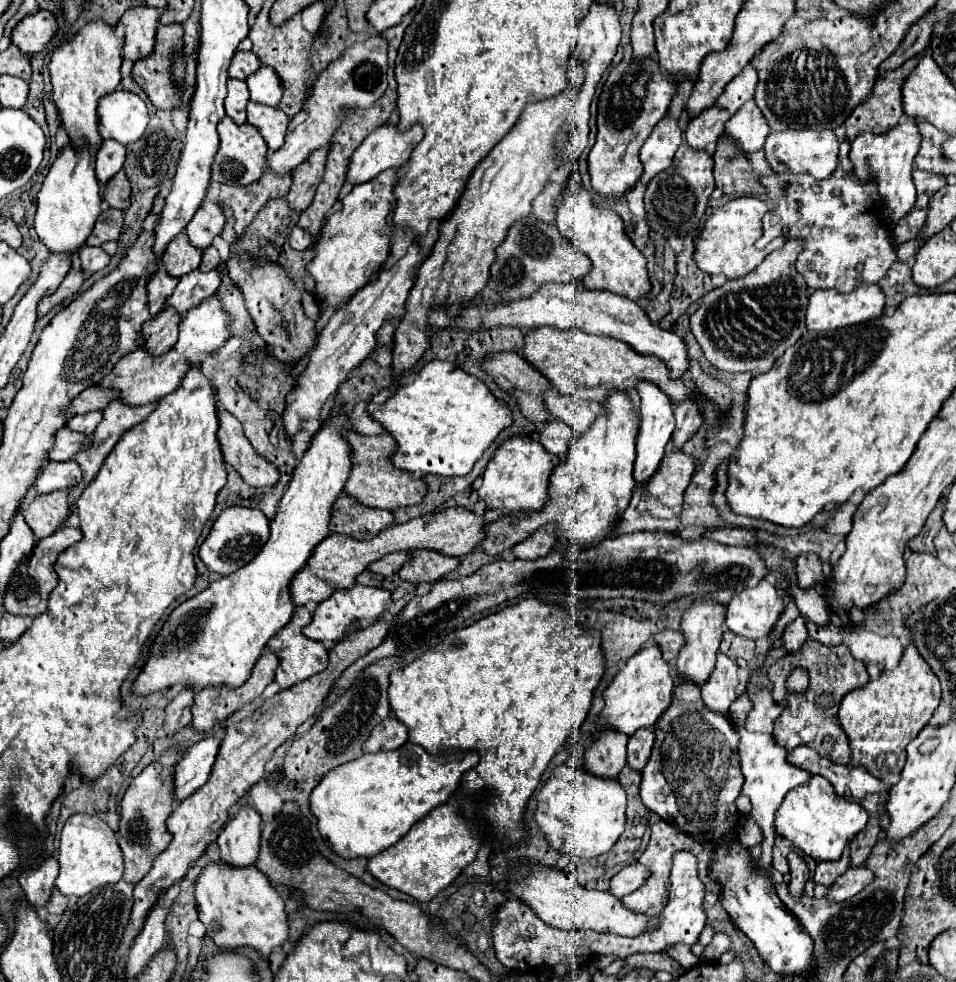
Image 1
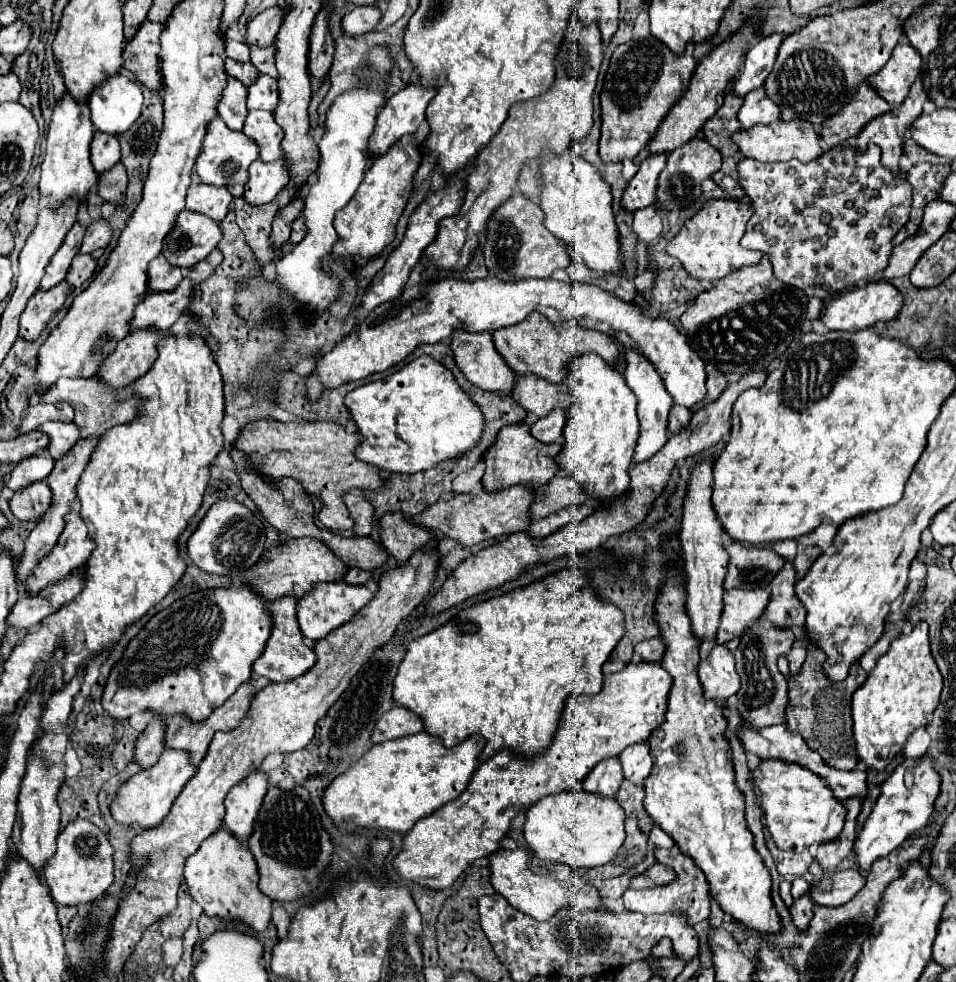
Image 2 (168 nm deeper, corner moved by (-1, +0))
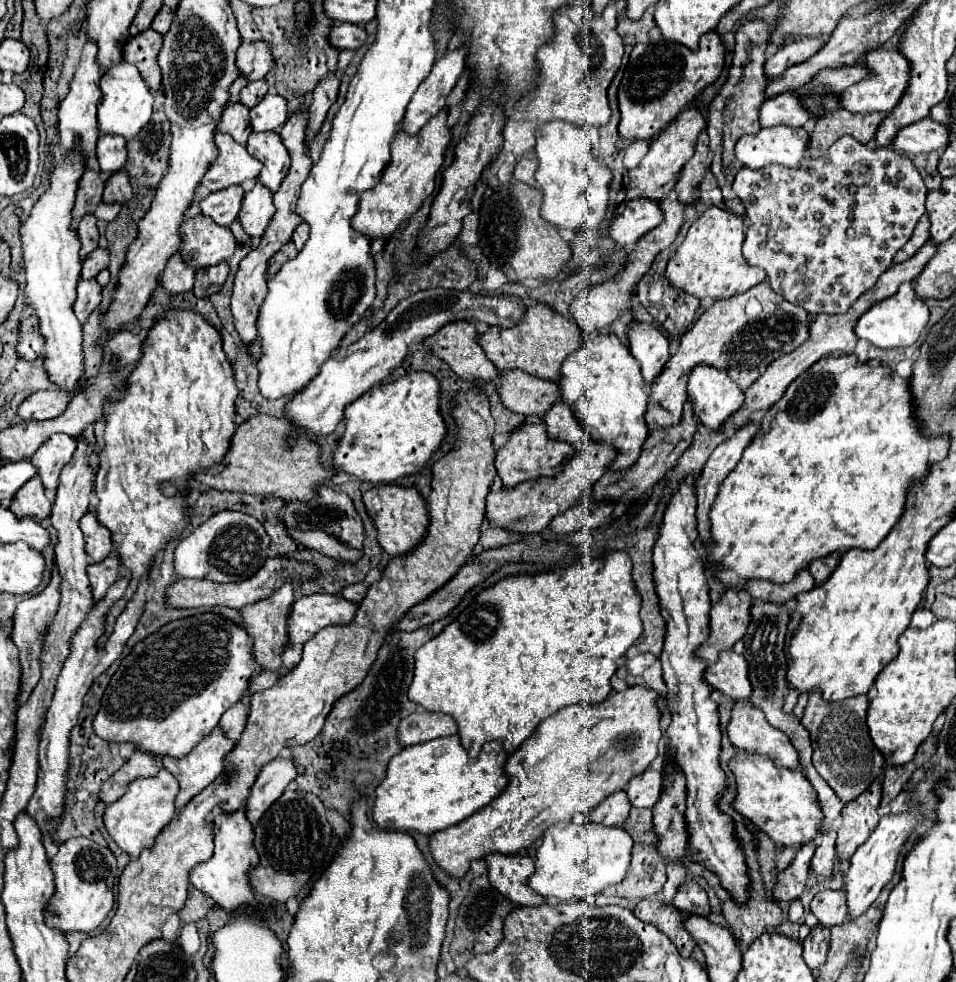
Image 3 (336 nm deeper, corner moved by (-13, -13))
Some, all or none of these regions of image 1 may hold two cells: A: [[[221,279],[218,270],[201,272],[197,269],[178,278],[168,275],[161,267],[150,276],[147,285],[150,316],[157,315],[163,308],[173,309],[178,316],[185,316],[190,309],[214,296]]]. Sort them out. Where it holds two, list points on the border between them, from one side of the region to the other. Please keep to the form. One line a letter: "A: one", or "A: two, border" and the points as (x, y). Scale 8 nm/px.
A: two, border (179, 278), (172, 292), (165, 299), (164, 307)

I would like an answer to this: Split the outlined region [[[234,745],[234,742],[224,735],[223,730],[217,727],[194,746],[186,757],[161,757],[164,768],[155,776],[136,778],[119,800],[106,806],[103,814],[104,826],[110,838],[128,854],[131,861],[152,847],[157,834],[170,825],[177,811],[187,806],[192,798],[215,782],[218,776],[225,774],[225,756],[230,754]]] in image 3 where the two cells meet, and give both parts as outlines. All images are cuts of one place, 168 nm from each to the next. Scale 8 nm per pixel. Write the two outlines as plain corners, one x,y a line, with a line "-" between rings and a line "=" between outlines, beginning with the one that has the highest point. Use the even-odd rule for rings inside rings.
217,727
208,736
205,736
197,746
194,746
193,750
186,757
161,757
164,769
168,770
179,782
179,791
175,798
176,811
181,811
188,805
188,802
191,802
192,798
200,794
203,788
210,786
212,782
216,781
218,776
225,774
225,756
230,754
234,745
234,742
224,735
223,730
=
162,768
155,776
133,780
119,800
106,806
103,814
104,826
110,838
128,854
131,861
139,858
141,852
152,847
157,834
162,832
165,826
170,825
170,821
177,814
175,798
178,791
178,780
168,770

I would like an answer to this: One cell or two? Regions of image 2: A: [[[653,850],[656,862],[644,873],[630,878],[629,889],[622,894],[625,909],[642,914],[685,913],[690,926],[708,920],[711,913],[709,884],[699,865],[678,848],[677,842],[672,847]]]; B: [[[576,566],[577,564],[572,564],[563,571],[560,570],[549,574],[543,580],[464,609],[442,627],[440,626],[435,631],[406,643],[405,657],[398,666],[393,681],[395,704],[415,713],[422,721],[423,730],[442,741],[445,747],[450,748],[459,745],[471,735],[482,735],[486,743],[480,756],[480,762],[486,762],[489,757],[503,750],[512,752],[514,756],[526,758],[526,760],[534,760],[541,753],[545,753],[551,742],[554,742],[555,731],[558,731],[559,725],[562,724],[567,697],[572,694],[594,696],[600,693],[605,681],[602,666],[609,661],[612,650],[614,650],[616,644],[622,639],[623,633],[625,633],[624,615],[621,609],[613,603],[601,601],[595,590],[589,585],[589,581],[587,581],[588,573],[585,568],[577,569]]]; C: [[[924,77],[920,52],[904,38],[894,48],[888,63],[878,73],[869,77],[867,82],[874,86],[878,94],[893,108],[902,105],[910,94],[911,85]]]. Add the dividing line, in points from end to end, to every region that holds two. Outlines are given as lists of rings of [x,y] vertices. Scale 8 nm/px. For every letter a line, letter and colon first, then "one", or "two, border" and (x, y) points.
A: two, border (656, 862), (667, 865), (674, 872), (674, 878), (669, 883), (638, 889), (629, 888)
B: one
C: one

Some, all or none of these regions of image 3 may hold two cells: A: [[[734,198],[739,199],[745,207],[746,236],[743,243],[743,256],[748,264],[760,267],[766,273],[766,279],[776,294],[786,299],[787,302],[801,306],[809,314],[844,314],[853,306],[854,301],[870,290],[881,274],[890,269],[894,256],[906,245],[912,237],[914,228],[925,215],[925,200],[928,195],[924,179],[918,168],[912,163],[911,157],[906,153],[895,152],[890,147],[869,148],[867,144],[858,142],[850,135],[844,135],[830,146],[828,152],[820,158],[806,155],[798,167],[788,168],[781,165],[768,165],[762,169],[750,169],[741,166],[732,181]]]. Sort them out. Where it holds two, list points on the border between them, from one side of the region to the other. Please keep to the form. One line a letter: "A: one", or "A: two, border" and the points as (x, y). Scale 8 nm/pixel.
A: one

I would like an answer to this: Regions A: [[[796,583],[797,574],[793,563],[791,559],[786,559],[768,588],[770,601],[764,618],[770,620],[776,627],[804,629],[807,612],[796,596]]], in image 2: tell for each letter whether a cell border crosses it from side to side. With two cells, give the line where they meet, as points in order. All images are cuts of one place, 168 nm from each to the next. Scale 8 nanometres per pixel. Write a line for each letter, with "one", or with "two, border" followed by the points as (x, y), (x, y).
A: one

